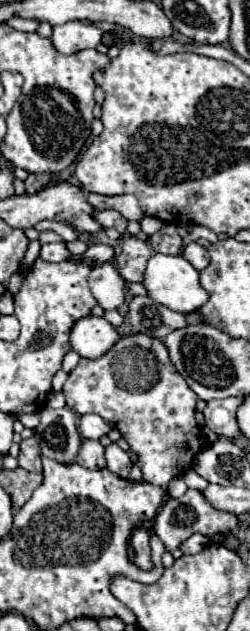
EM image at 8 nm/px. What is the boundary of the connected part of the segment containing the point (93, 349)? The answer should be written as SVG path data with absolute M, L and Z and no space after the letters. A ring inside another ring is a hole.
M94 315L76 321L70 333L72 349L86 359L102 357L116 345L118 339L120 335L116 327L104 321L104 317L94 317Z

